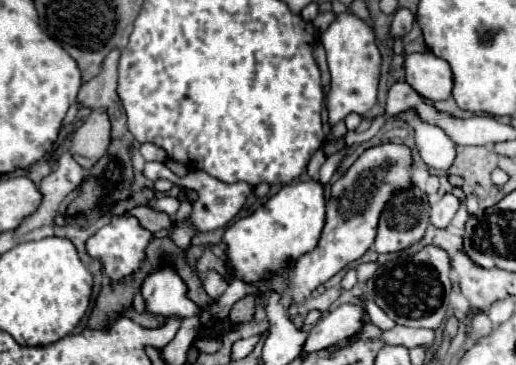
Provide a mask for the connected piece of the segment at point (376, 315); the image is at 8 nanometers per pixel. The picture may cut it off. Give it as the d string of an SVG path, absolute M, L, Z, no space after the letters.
M359 297L359 303L363 303L363 307L367 309L367 315L369 315L369 319L371 319L371 323L375 323L379 329L389 331L389 329L395 327L395 323L393 323L373 301L369 301L367 297Z

